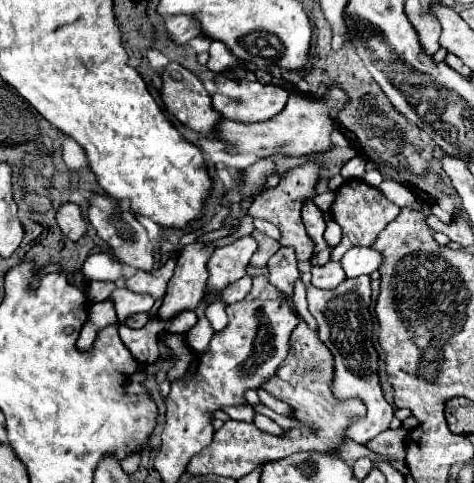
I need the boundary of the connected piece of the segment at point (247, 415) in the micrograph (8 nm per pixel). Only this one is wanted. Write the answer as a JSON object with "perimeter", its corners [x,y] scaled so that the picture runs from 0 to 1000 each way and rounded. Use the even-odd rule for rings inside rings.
{"perimeter":[[[479,839],[470,843],[470,851],[487,863],[487,867],[504,867],[504,872],[534,872],[534,843],[525,839]]]}

